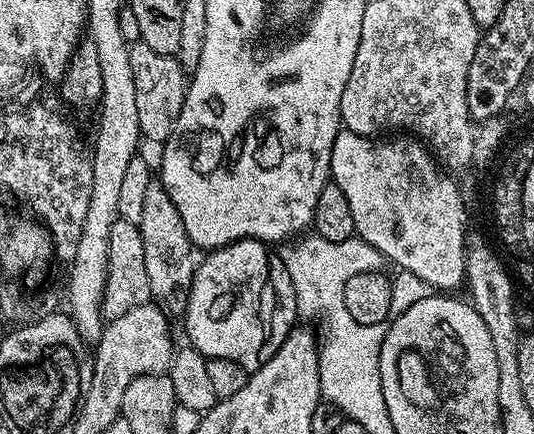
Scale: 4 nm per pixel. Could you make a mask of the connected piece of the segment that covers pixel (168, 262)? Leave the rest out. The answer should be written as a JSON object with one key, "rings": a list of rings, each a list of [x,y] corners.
{"rings":[[[151,180],[148,184],[144,212],[140,212],[137,223],[140,240],[144,240],[144,269],[148,271],[151,297],[157,299],[171,319],[181,319],[186,313],[196,258],[190,255],[192,243],[188,232],[184,232],[184,220],[180,220],[180,212],[176,212],[176,204],[172,204],[172,196],[168,196],[161,181]]]}

